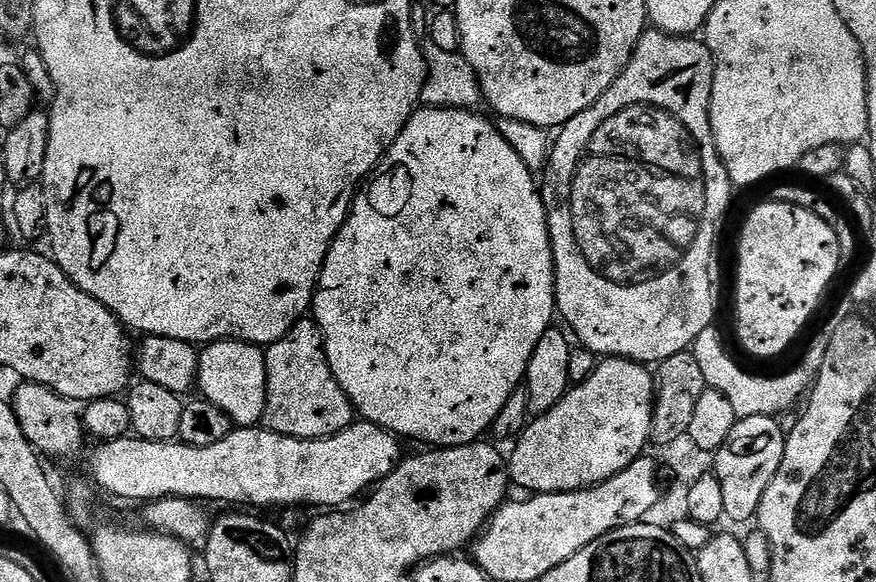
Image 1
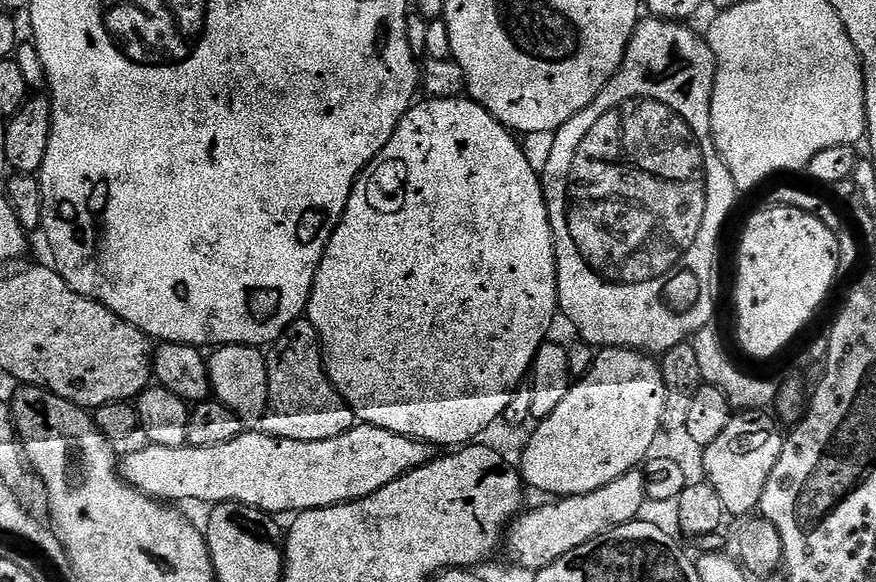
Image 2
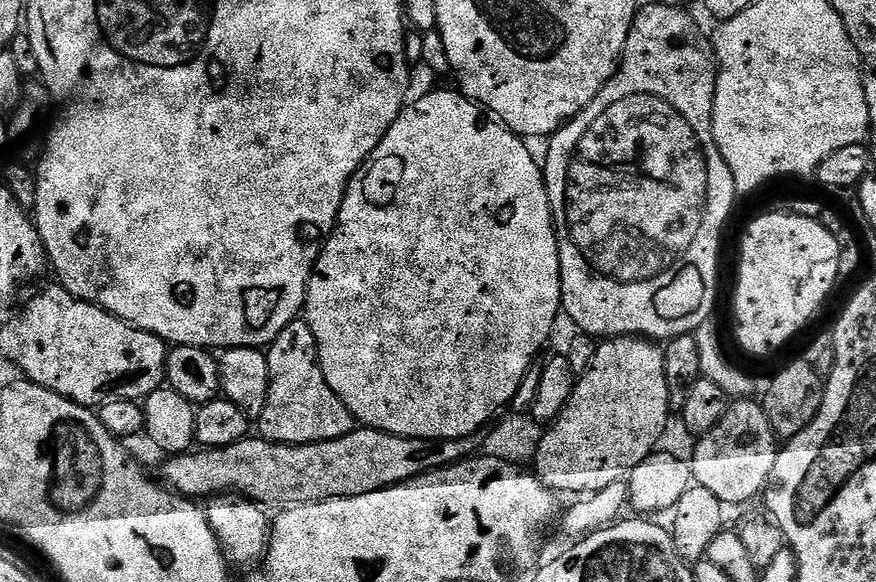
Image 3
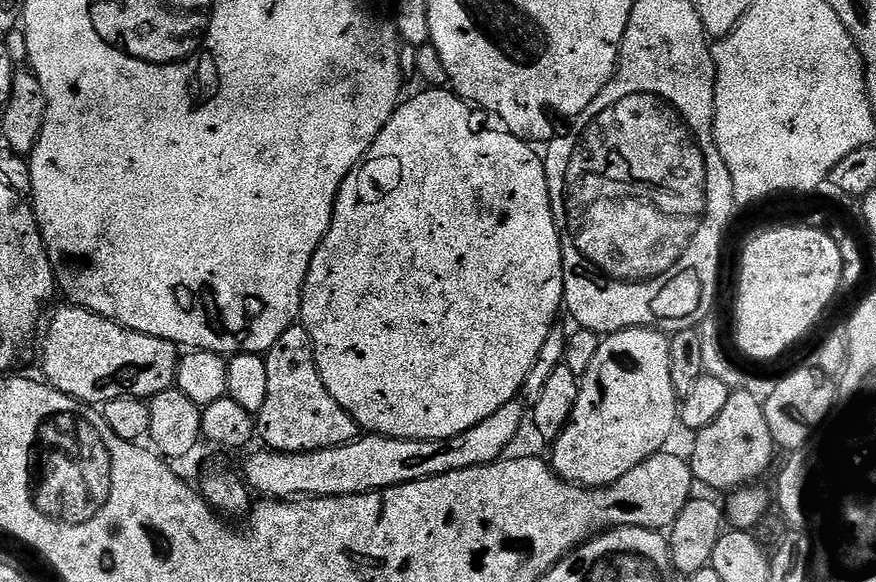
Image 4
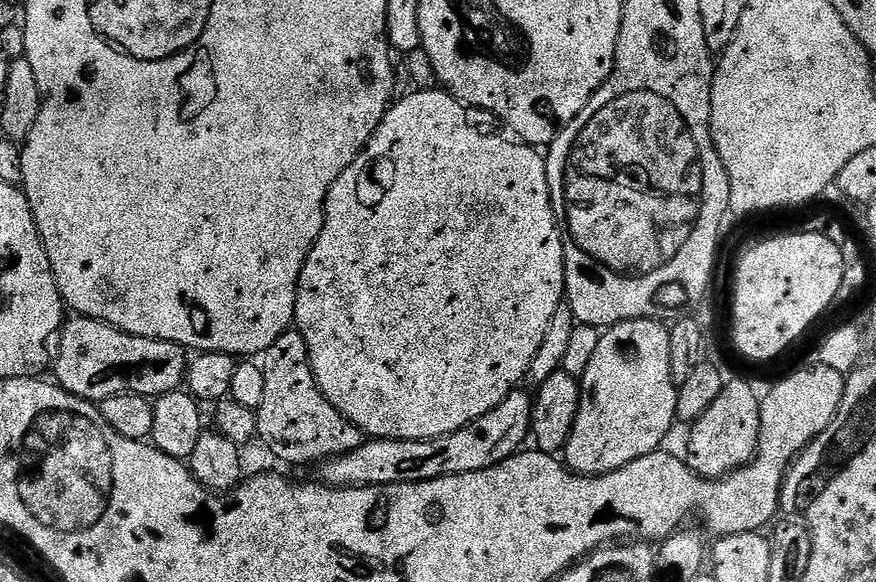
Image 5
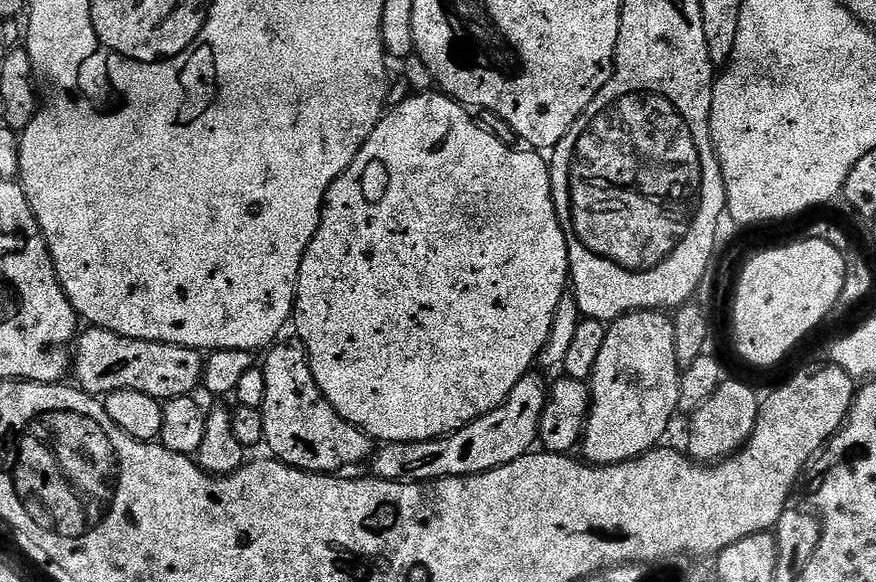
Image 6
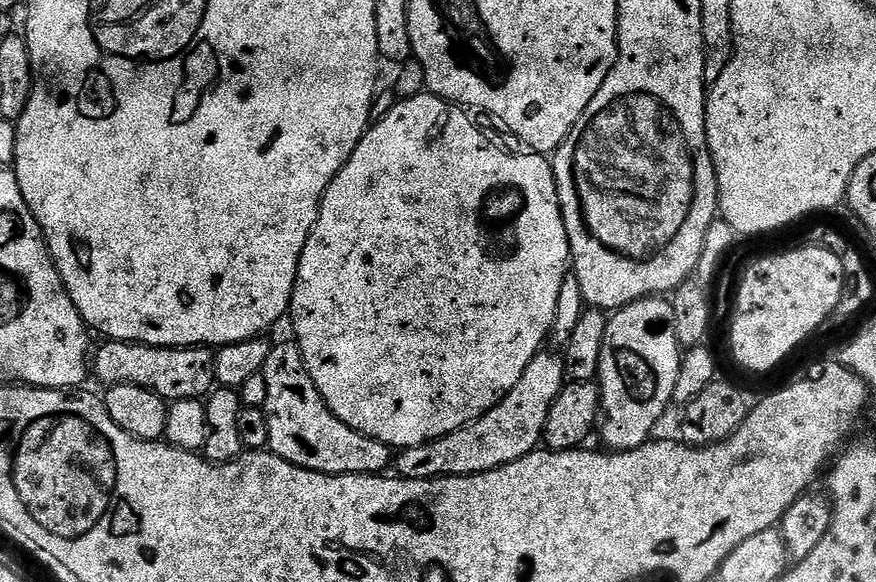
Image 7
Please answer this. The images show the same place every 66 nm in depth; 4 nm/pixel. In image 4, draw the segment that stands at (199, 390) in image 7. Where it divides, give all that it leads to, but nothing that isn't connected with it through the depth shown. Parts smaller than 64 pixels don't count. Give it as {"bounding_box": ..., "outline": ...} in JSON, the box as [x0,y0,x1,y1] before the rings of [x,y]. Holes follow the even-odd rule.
{"bounding_box":[43,307,182,406],"outline":[[[67,307],[53,314],[44,340],[43,379],[52,387],[83,404],[103,406],[123,396],[148,400],[175,385],[182,355],[177,345],[138,334],[85,308]]]}

